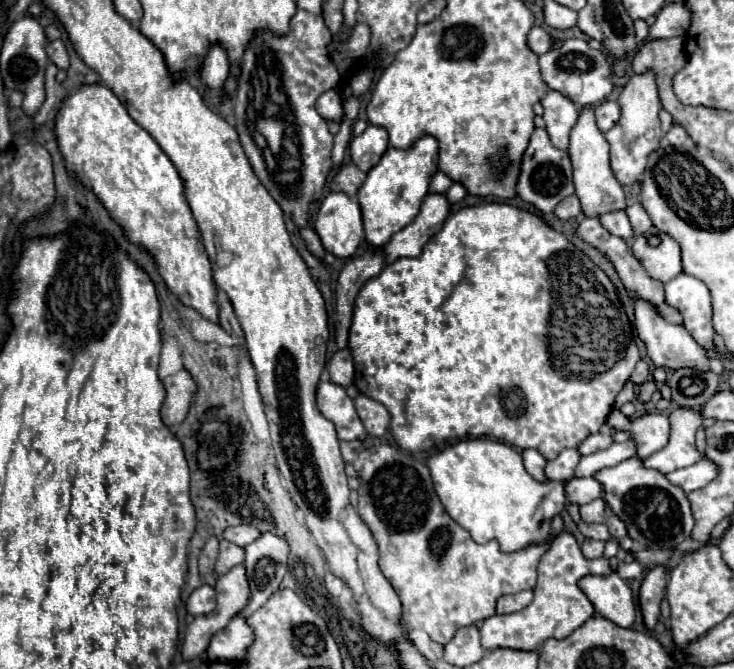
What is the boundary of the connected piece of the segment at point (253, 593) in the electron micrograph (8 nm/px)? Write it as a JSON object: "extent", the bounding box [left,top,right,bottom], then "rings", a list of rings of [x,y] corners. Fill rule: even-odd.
{"extent":[240,533,288,617],"rings":[[[264,533],[244,547],[244,555],[246,577],[250,583],[250,601],[240,611],[240,615],[248,617],[258,607],[262,607],[272,593],[278,591],[288,567],[288,543],[272,533]]]}

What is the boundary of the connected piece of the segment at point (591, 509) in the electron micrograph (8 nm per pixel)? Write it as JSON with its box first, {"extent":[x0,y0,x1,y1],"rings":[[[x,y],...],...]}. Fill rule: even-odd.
{"extent":[580,499,606,523],"rings":[[[594,499],[580,507],[580,515],[586,523],[606,523],[606,503],[604,499]]]}

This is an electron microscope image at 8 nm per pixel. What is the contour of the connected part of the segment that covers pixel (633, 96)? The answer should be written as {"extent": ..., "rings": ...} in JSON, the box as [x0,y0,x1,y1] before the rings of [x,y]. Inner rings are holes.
{"extent":[606,71,664,185],"rings":[[[652,71],[630,77],[628,85],[620,93],[618,103],[622,109],[620,123],[606,133],[606,141],[610,143],[610,167],[614,171],[614,177],[622,185],[632,185],[644,173],[648,155],[658,149],[660,139],[664,135],[660,129],[660,119],[658,119],[658,111],[662,105],[660,105],[660,97],[658,97],[658,89],[656,89]]]}

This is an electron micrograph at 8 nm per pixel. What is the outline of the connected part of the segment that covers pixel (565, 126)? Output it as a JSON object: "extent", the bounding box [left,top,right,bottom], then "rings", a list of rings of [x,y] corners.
{"extent":[542,91,580,149],"rings":[[[548,91],[548,95],[542,99],[542,105],[544,105],[542,117],[546,121],[550,141],[554,143],[554,147],[568,149],[570,131],[580,117],[580,107],[556,91]]]}

